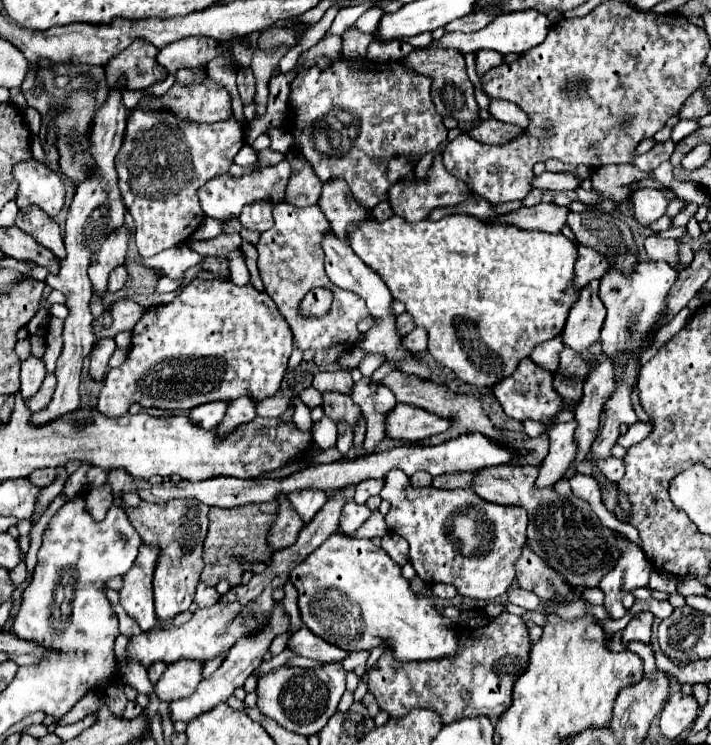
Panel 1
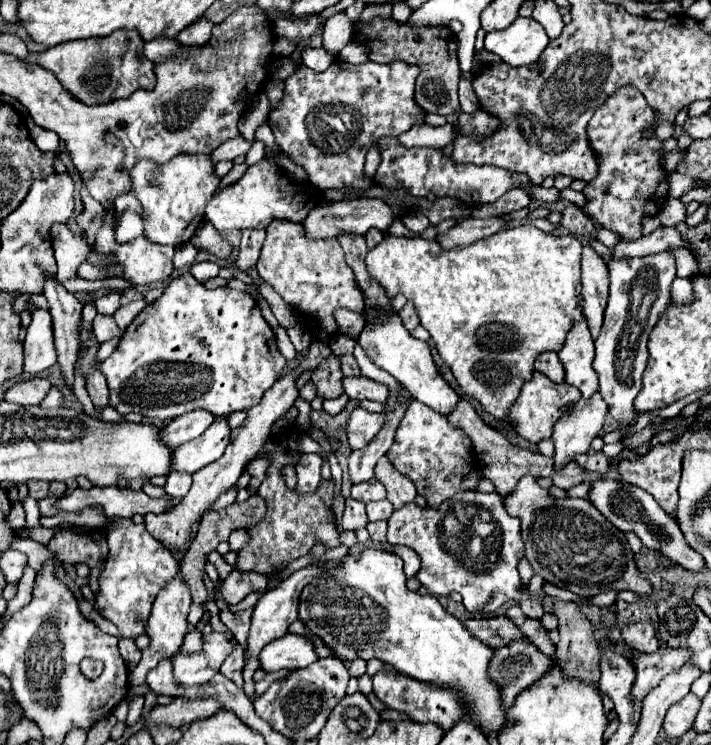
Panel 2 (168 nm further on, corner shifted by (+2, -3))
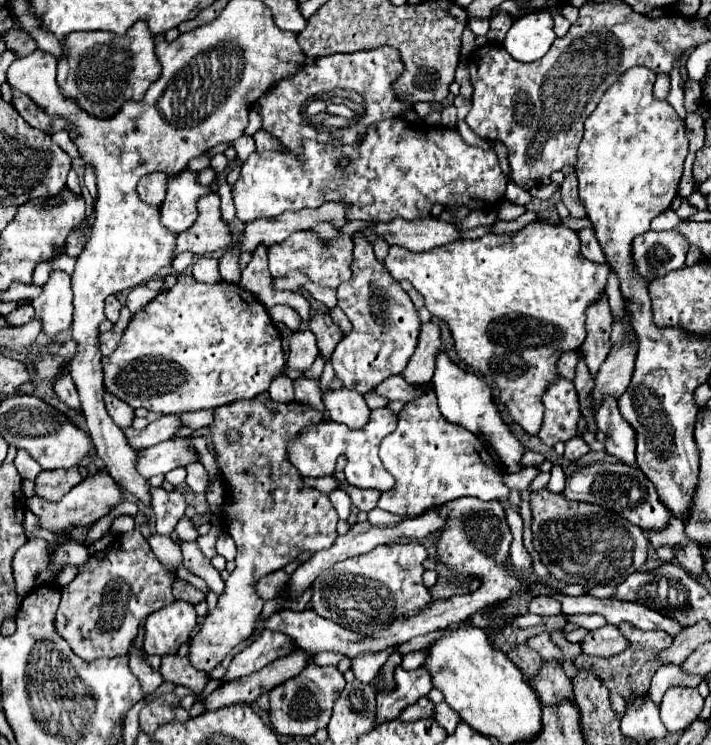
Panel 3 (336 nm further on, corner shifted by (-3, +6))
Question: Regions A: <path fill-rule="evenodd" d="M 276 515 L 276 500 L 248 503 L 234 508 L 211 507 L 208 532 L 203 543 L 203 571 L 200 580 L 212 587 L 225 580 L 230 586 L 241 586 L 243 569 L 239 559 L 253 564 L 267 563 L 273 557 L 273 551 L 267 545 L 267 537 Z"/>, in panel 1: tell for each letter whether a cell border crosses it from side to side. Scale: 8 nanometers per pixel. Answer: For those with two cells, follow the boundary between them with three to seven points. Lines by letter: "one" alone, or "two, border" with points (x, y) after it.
A: one

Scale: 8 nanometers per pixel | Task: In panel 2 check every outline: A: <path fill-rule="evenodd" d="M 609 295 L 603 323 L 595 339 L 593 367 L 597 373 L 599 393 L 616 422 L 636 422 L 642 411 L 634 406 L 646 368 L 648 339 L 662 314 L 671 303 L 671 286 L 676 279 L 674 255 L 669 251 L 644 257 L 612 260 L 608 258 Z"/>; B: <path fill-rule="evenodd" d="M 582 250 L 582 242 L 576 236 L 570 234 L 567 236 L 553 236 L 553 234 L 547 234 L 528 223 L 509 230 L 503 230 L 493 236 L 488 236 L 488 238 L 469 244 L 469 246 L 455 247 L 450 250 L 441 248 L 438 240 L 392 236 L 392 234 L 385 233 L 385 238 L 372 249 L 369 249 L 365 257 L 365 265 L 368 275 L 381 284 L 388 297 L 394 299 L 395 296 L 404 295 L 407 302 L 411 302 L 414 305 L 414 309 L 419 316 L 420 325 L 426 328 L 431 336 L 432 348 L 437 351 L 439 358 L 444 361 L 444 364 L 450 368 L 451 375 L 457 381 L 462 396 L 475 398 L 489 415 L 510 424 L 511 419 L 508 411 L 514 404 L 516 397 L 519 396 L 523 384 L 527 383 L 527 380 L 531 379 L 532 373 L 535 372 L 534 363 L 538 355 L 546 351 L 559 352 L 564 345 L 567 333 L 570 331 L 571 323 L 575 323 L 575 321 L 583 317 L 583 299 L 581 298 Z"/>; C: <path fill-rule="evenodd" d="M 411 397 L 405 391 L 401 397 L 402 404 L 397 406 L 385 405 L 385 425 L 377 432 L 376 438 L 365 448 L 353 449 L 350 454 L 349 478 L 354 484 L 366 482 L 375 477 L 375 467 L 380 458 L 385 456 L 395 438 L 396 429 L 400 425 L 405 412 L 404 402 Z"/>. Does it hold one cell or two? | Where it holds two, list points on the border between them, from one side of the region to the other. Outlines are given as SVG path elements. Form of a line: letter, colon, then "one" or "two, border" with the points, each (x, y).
A: one
B: one
C: one

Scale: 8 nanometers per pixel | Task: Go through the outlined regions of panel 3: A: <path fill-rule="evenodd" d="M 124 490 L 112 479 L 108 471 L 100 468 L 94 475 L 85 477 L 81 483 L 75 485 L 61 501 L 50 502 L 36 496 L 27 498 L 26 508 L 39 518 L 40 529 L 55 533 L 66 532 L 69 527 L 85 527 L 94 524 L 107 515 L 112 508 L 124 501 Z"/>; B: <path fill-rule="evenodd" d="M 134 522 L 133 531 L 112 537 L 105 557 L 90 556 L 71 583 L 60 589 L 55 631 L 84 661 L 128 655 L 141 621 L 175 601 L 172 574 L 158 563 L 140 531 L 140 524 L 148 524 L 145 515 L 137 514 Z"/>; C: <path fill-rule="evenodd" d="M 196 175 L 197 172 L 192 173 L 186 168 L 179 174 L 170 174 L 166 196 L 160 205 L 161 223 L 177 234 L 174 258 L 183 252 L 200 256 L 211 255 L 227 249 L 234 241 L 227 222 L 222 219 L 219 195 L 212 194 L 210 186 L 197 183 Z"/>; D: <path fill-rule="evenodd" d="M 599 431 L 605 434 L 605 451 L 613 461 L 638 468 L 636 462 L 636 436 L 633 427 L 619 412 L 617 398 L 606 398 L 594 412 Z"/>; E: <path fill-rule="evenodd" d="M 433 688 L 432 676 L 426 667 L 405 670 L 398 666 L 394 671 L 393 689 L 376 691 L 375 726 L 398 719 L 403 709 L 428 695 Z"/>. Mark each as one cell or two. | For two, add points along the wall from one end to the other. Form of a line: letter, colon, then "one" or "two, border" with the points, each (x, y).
A: one
B: one
C: two, border (211, 194), (204, 194), (196, 202), (197, 215), (194, 222), (186, 230), (177, 234)
D: one
E: one

